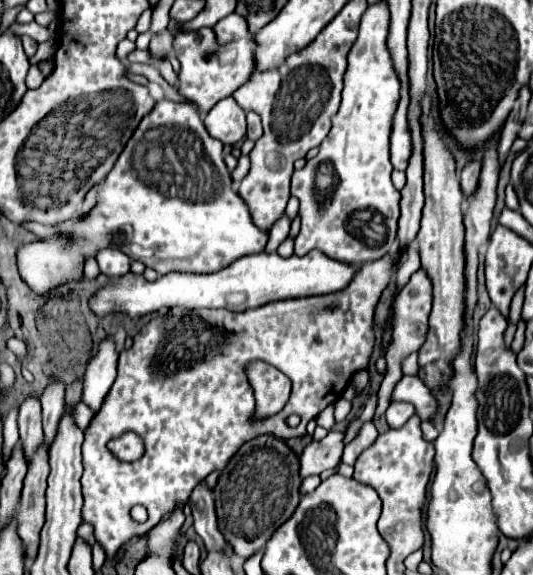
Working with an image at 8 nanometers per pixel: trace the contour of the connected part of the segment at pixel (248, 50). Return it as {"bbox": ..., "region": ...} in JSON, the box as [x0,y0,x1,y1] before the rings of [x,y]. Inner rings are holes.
{"bbox":[167,20,255,114],"region":[[[169,20],[167,30],[173,34],[173,48],[175,56],[181,62],[181,70],[177,74],[179,78],[179,94],[187,100],[193,102],[199,114],[207,114],[219,100],[231,96],[241,84],[245,84],[251,76],[251,66],[253,64],[253,50],[255,50],[255,40],[235,40],[231,44],[217,44],[215,34],[211,28],[201,28],[201,30],[189,30],[181,32],[177,20]]]}

